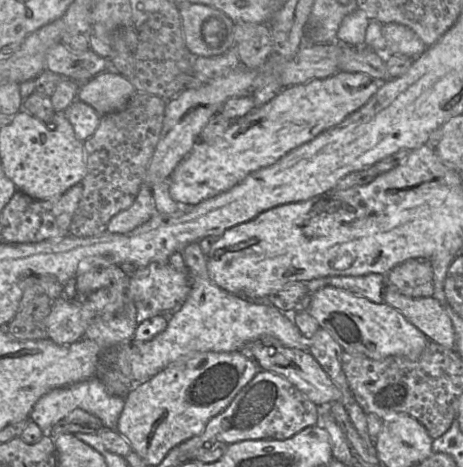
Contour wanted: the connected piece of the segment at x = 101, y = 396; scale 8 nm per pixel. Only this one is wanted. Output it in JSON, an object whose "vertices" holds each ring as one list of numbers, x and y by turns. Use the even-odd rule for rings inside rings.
{"vertices":[[92,377,71,386,53,389,43,395,34,405,28,420,33,421,46,434,73,410,81,409,97,417,104,428,116,430,123,408,124,398,112,395,97,377]]}

